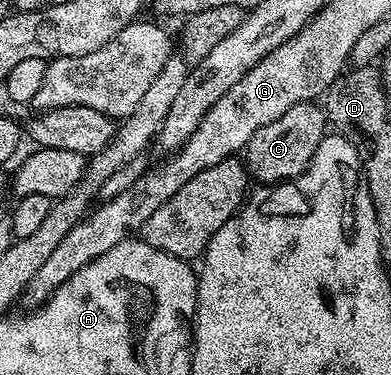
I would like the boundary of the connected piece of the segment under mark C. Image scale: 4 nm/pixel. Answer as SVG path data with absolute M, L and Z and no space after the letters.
M318 102L293 105L293 109L281 113L277 121L257 129L257 133L253 133L253 137L247 142L245 166L248 176L259 185L274 185L296 179L307 170L313 153L317 153L317 145L321 145L328 131L327 116Z

